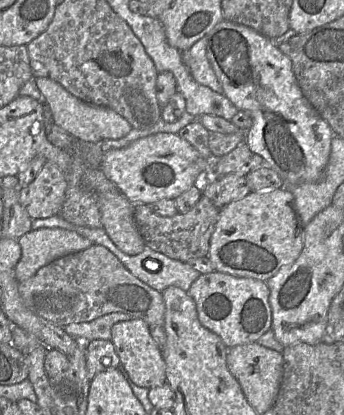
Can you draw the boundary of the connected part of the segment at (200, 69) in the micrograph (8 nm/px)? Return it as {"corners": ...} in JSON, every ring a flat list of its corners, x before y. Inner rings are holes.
{"corners":[[207,36,200,38,190,49,181,52,182,59,197,83,209,87,218,94,222,94,221,83,217,79,207,57,207,44]]}

